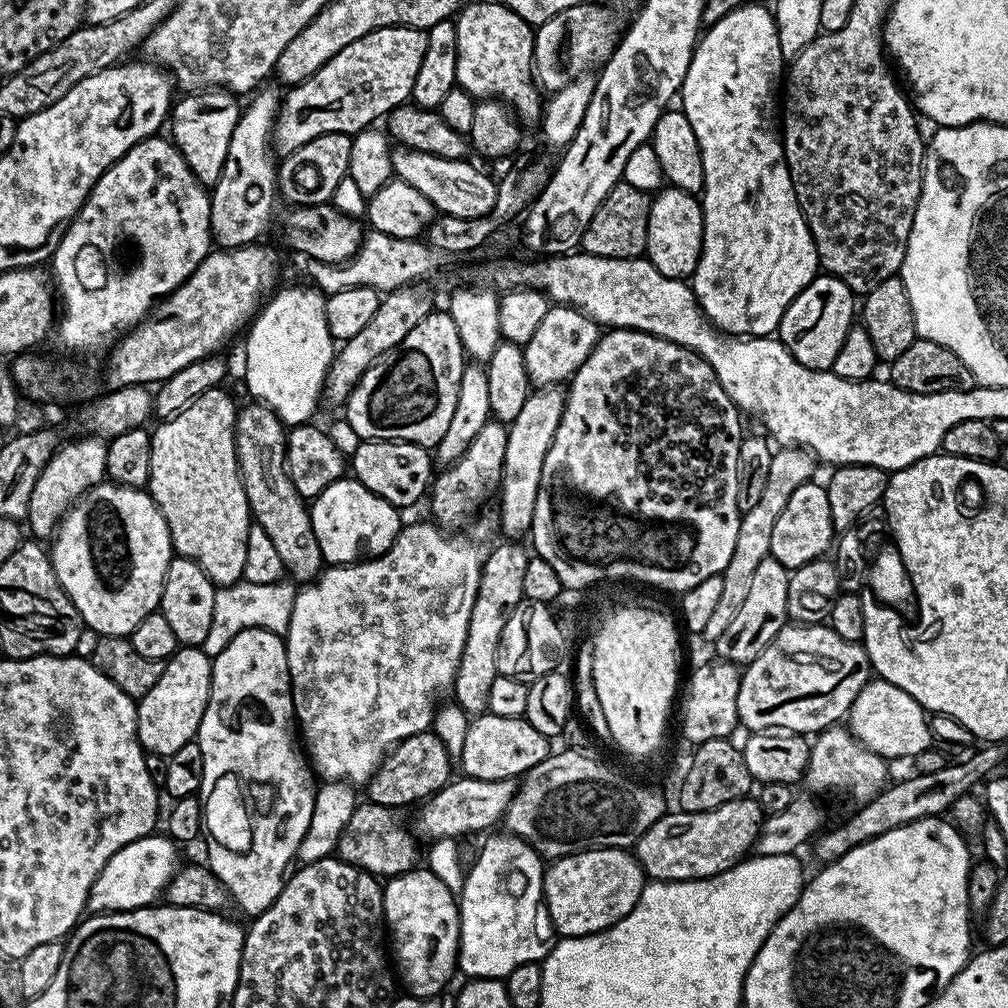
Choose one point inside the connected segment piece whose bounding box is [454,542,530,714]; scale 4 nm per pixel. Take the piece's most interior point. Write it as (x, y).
(500, 591)

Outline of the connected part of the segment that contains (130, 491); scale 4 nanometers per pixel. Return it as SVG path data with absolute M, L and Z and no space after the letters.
M111 482L96 484L90 491L85 492L84 495L65 512L63 520L60 521L59 528L57 528L54 533L54 539L51 543L52 542L52 548L50 544L52 565L54 566L54 574L58 578L62 590L66 590L70 602L74 602L74 606L78 610L78 614L84 620L85 625L95 630L100 636L131 637L134 626L138 626L138 622L142 622L142 618L146 618L146 614L150 614L159 609L160 595L162 594L162 586L166 578L166 570L174 553L172 550L170 530L166 526L166 518L162 518L162 510L158 510L158 506L152 501L152 495L145 489L131 488L125 484L114 484Z

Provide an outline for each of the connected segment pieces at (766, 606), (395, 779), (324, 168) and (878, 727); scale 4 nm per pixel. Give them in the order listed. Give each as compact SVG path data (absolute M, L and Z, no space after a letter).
M771 554L754 569L750 590L742 607L726 625L722 638L714 642L715 655L719 659L728 660L737 666L747 666L754 658L758 658L758 654L762 654L762 650L766 650L766 646L770 646L770 642L774 642L776 635L789 623L786 606L786 590L790 590L789 575L790 569L782 566L782 562L775 560Z
M432 730L419 732L396 745L385 756L376 773L367 782L367 799L378 806L397 810L404 810L407 804L419 805L449 784L454 776L452 766L454 768L454 759L447 753L442 739Z
M349 133L322 134L283 157L278 164L279 195L283 199L285 196L292 206L329 203L334 190L338 190L338 182L342 182L342 178L348 174L351 145L352 136Z
M879 678L869 679L852 703L847 717L850 733L871 752L887 760L915 759L933 745L934 737L926 710L901 687Z

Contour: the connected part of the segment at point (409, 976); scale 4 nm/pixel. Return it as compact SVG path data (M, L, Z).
M417 866L417 867L413 868L411 872L403 872L403 874L401 874L401 876L391 877L391 879L389 879L387 881L387 883L385 883L383 885L383 889L384 889L384 923L386 925L387 931L390 933L390 948L391 948L391 951L392 951L392 948L393 948L394 951L396 951L396 960L395 960L395 956L394 956L394 964L395 964L395 967L398 969L399 979L402 981L402 984L403 984L402 979L404 979L404 984L405 984L406 987L408 987L408 988L405 988L405 989L407 989L407 991L409 993L411 993L411 995L413 995L413 996L440 996L441 993L443 993L443 991L442 991L443 988L446 987L447 984L451 982L452 975L454 975L454 974L457 975L457 972L458 972L458 961L459 961L459 958L460 958L460 909L458 907L457 893L452 892L450 890L450 886L446 886L446 882L442 882L442 878L438 878L438 874L434 874L426 866Z

